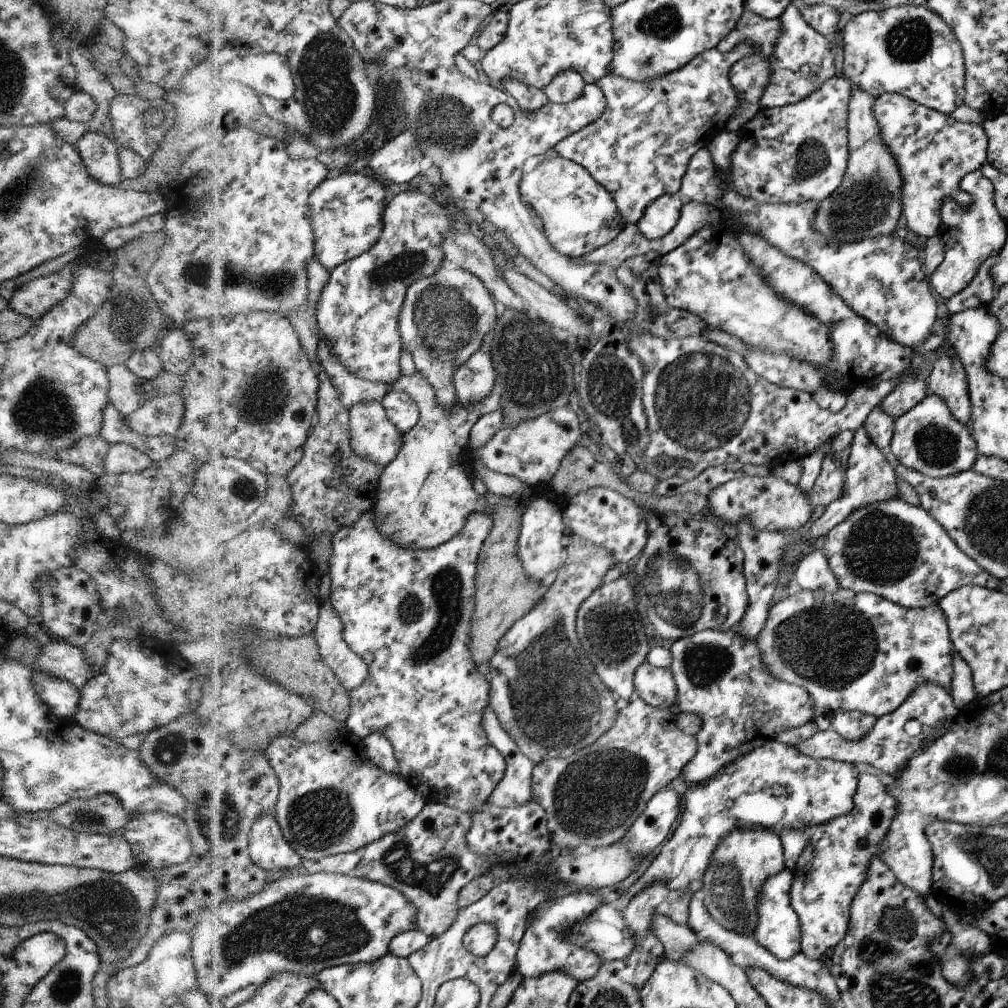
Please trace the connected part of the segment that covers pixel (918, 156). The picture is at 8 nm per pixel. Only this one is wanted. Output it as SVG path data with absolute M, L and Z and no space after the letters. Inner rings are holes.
M884 93L874 100L882 140L894 155L902 175L902 216L920 237L934 237L941 228L941 210L946 198L958 194L958 204L968 206L970 196L960 188L966 176L988 161L989 138L983 126L959 121L932 110L900 93Z

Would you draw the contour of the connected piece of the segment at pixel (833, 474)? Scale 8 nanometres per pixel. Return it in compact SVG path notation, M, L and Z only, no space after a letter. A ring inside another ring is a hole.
M828 453L823 458L820 474L818 475L818 478L816 478L814 488L810 492L812 506L816 507L817 505L820 505L826 508L829 504L832 504L834 500L838 500L840 496L844 496L844 494L842 494L842 492L844 492L844 479L845 472L842 469L840 457Z

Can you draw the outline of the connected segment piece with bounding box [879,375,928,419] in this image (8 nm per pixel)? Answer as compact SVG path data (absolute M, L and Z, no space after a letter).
M915 375L912 380L904 380L900 382L884 400L879 404L882 412L886 412L888 416L897 419L914 408L916 404L922 402L928 395L927 382L919 380Z

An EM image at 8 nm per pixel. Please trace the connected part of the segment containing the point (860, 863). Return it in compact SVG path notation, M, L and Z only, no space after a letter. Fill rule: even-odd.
M860 772L860 784L857 786L856 796L853 797L853 808L850 814L834 818L832 822L825 825L818 824L811 830L808 848L801 854L797 862L797 869L794 870L794 880L792 886L793 909L801 919L801 950L800 954L818 960L828 949L833 949L841 940L846 938L846 933L850 926L850 904L858 888L864 884L870 860L874 856L879 856L880 840L888 834L890 823L898 814L898 800L894 798L883 784L880 777L870 772Z

